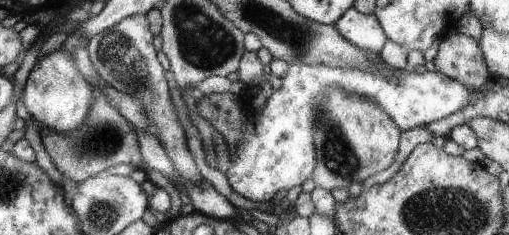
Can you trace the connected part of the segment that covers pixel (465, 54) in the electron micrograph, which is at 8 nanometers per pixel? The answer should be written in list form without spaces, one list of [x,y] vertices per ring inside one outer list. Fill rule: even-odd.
[[[454,33],[442,41],[433,63],[437,72],[465,83],[470,89],[479,89],[491,79],[479,43],[469,35]]]

